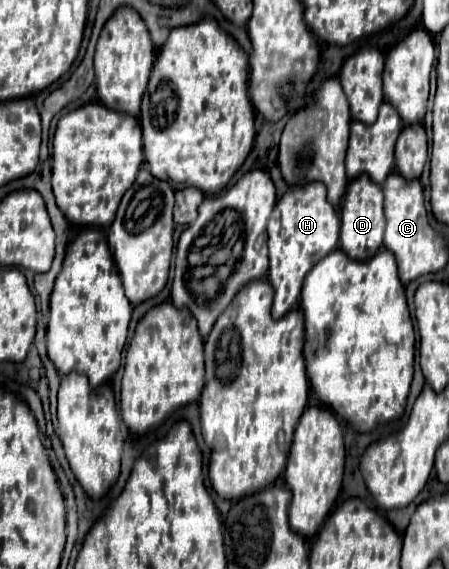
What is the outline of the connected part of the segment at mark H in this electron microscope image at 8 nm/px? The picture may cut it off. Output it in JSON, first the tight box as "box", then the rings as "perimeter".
{"box":[268,183,340,319],"perimeter":[[[310,183],[308,187],[292,187],[276,203],[268,221],[268,251],[270,269],[268,281],[274,287],[272,317],[280,319],[292,307],[296,307],[302,281],[306,273],[330,251],[338,247],[340,235],[340,211],[326,201],[322,183]]]}

